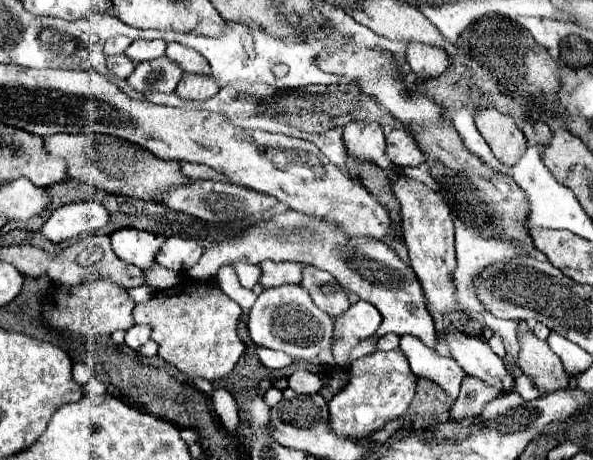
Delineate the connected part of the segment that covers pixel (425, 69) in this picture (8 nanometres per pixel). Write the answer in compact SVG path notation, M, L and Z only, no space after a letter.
M407 43L407 63L411 65L413 73L429 79L441 75L447 69L449 59L441 47L425 43Z

